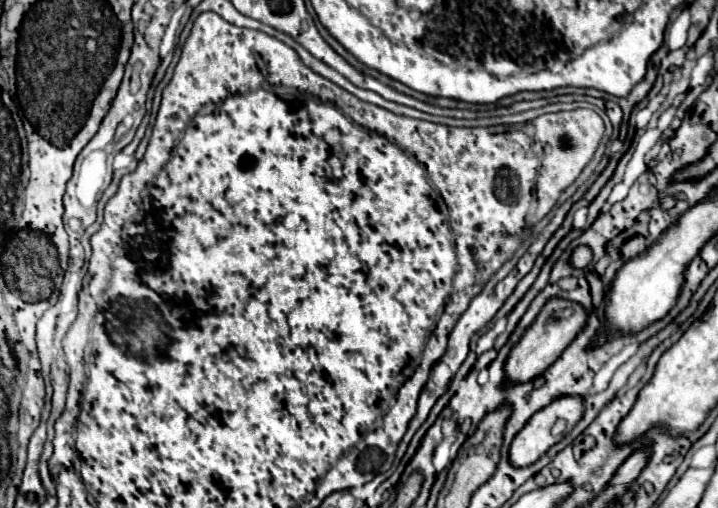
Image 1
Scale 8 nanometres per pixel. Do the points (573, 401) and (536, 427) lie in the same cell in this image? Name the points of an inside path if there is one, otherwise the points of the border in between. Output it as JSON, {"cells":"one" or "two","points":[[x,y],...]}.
{"cells":"one","points":[[551,413]]}

